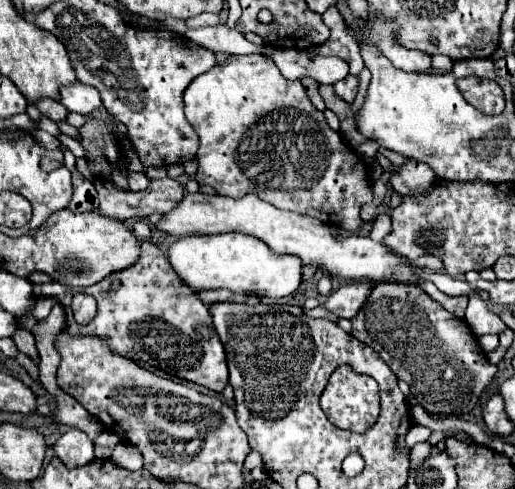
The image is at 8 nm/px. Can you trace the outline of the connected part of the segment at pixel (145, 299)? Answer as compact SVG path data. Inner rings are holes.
M141 244L141 258L127 270L115 272L105 280L89 286L89 288L65 288L51 280L41 272L29 274L29 282L33 284L35 298L57 298L65 310L67 334L81 336L99 336L107 342L113 354L125 356L135 362L145 362L153 368L163 370L169 376L177 376L199 386L205 386L213 392L223 392L229 382L227 362L223 344L213 328L209 308L199 300L197 292L191 290L177 276L173 266L169 266L169 258L155 244ZM113 282L119 282L115 290L111 290ZM77 292L91 294L97 300L97 316L91 324L79 326L71 314L71 298Z

